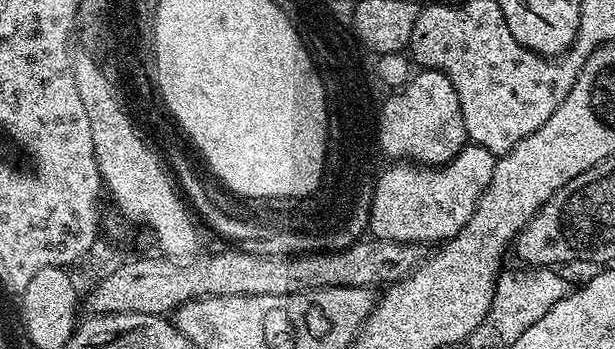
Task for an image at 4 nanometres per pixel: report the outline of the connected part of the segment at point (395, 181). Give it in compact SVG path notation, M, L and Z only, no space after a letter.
M475 144L465 145L458 152L456 158L452 158L444 166L422 166L419 164L392 164L389 170L380 174L380 179L375 179L372 187L372 207L369 208L368 230L371 237L390 240L391 242L436 242L443 244L449 238L462 232L474 216L478 200L482 192L490 184L494 176L497 155L492 154L486 148Z

